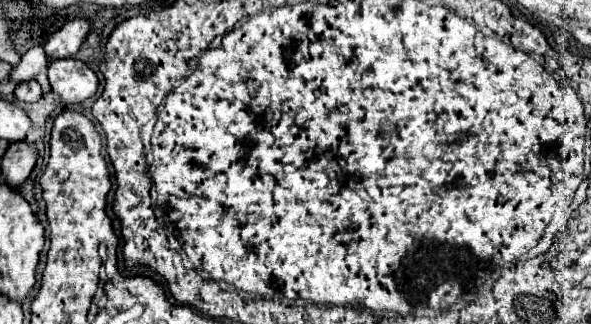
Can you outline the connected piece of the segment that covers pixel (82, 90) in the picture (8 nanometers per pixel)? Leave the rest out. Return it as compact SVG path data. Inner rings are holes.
M56 59L48 63L48 81L64 103L82 103L98 89L96 73L82 61Z

